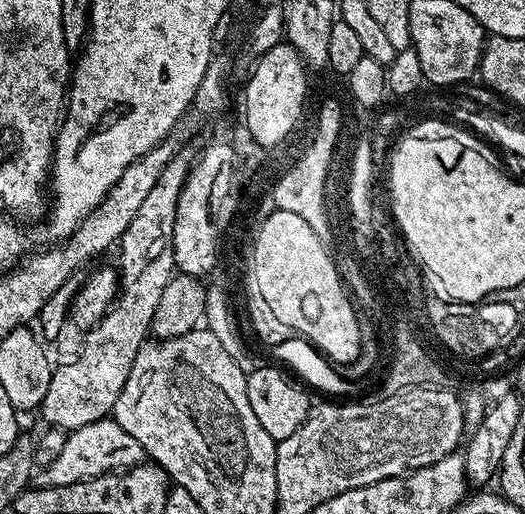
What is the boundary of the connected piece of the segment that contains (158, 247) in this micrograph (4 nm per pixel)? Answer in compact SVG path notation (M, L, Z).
M179 152L168 160L160 180L148 191L147 198L140 204L132 224L122 234L118 250L117 269L120 271L120 289L110 311L96 325L85 331L78 359L71 366L62 366L53 371L48 392L40 407L45 425L67 432L84 428L96 420L107 417L113 411L116 400L128 380L128 372L136 360L136 352L148 340L152 316L160 295L168 288L174 277L174 249L172 231L176 228L176 204L190 174L192 158Z

